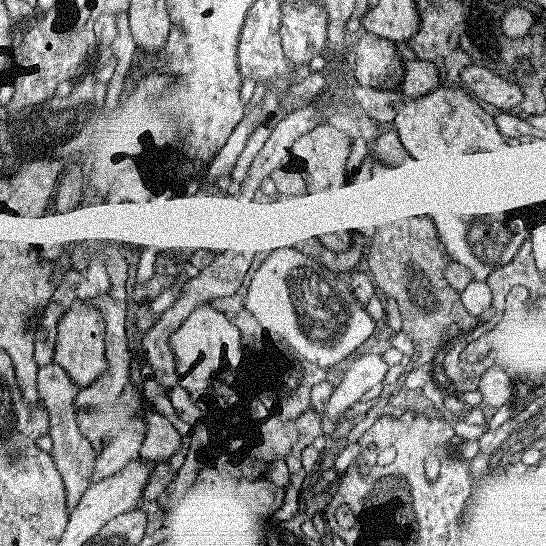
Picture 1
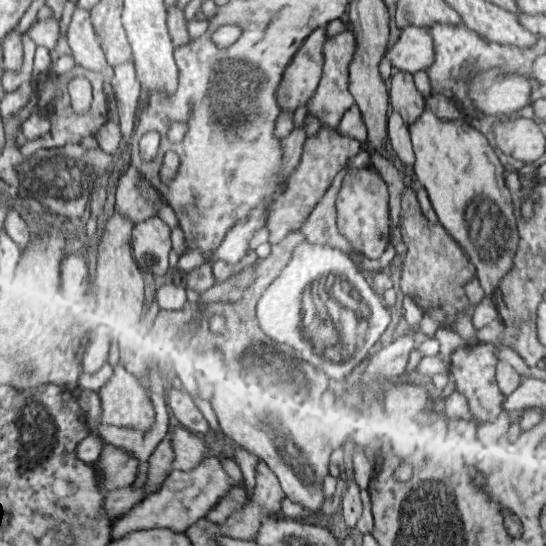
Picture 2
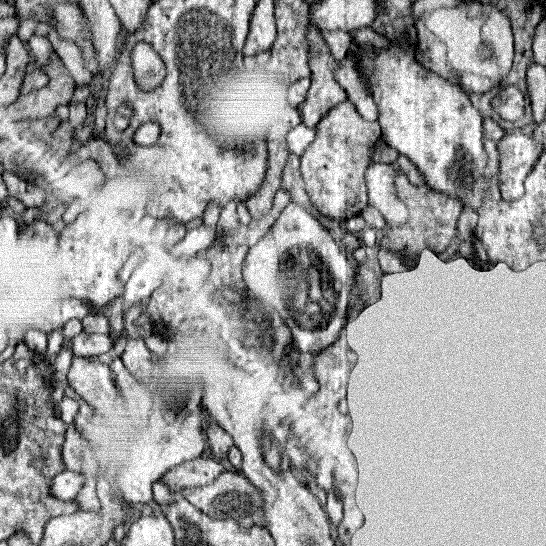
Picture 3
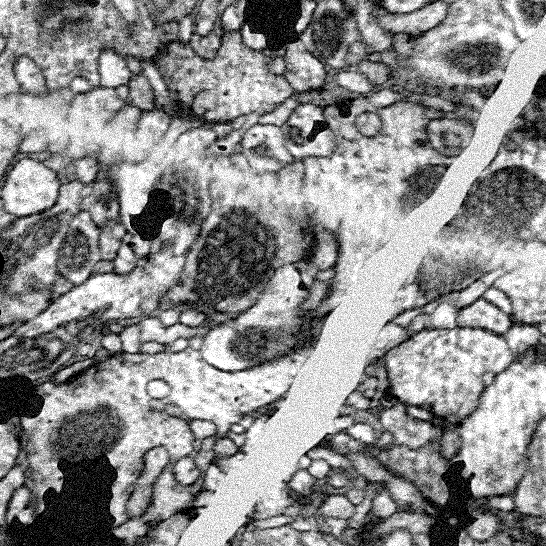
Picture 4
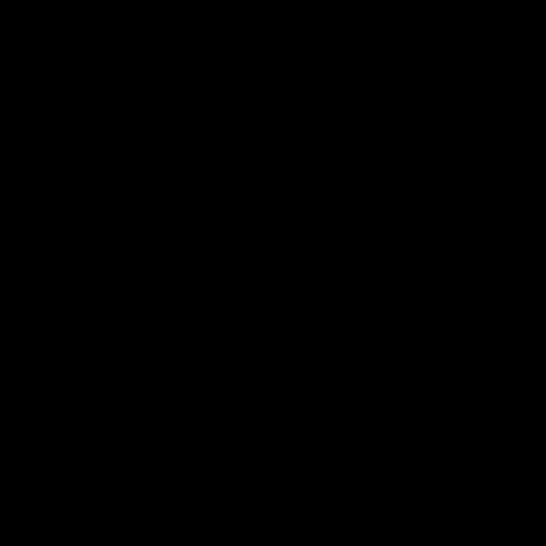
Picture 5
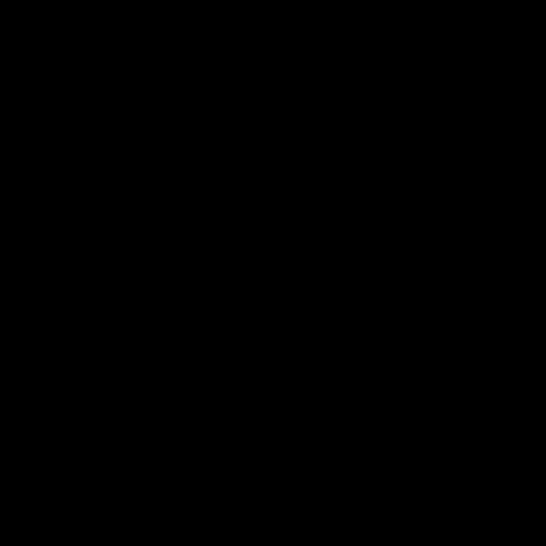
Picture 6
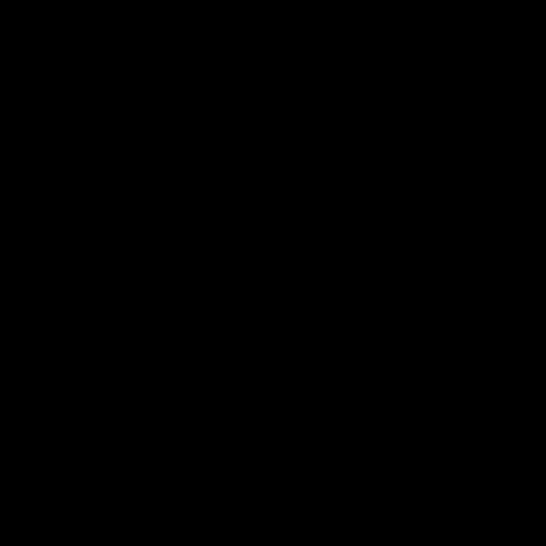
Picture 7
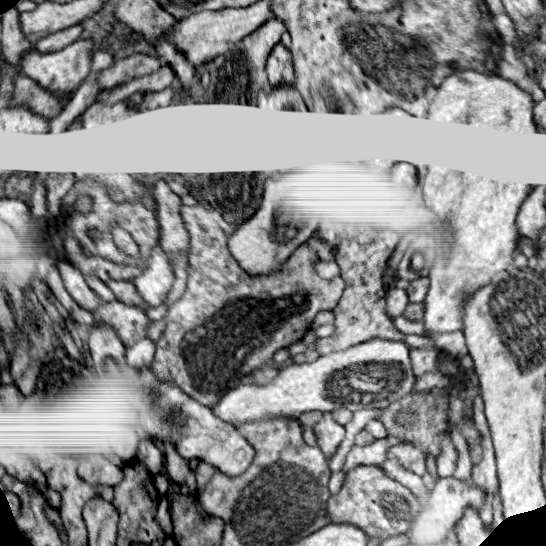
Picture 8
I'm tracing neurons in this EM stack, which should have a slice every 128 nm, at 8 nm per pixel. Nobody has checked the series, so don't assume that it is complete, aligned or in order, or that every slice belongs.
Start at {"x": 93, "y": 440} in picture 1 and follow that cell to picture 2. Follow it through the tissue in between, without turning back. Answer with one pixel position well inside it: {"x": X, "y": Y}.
{"x": 116, "y": 472}

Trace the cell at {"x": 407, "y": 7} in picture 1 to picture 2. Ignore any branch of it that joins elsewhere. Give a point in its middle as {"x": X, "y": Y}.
{"x": 415, "y": 49}

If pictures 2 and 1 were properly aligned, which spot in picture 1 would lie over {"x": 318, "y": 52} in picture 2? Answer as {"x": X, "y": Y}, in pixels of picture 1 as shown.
{"x": 282, "y": 3}

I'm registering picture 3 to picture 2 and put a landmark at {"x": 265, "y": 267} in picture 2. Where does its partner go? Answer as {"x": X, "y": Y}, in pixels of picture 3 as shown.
{"x": 241, "y": 222}

